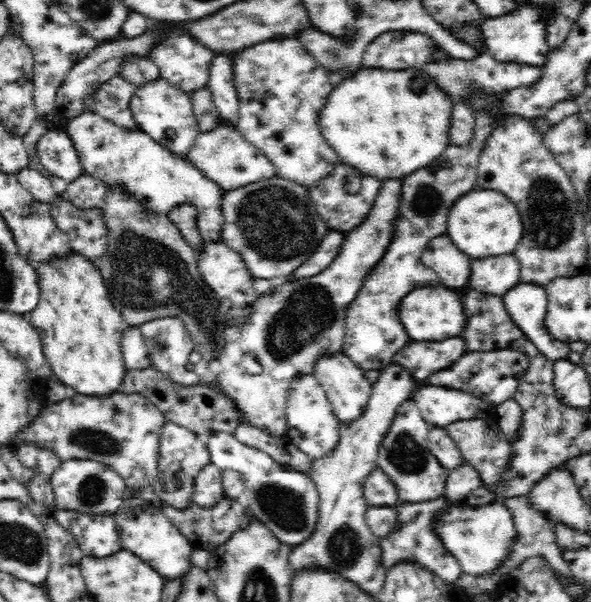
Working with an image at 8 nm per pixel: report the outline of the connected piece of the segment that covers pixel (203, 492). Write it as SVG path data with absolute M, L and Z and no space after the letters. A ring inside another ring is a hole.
M207 463L198 473L192 486L192 502L202 507L212 507L225 498L222 475L218 466Z

